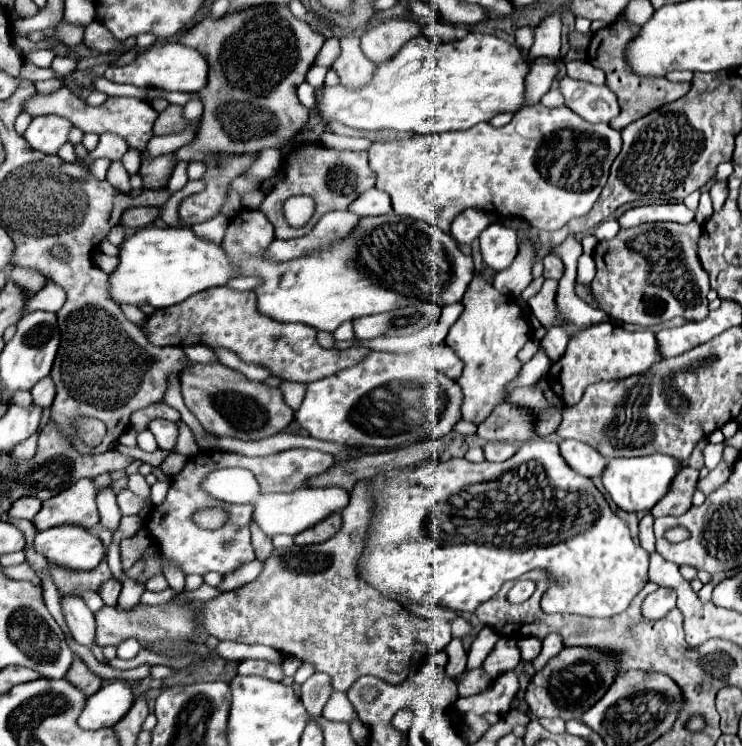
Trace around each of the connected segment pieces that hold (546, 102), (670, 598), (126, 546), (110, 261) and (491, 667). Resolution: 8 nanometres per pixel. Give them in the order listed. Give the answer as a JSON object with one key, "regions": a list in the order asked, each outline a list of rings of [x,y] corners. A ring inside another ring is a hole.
{"regions":[[[[558,78],[554,80],[549,92],[543,96],[540,103],[542,103],[544,107],[547,106],[548,109],[560,109],[560,107],[566,107],[564,106],[564,97],[558,88]]],[[[660,587],[644,599],[642,615],[648,621],[656,621],[662,619],[670,609],[674,609],[674,605],[676,605],[676,593],[672,589]]],[[[146,533],[146,539],[124,539],[120,543],[121,563],[126,569],[130,569],[142,555],[144,551],[148,549],[148,545],[152,542],[149,533]]],[[[100,253],[100,255],[94,259],[94,263],[96,263],[104,273],[112,273],[112,271],[118,267],[118,257],[108,257],[108,255]]],[[[502,637],[492,653],[484,659],[484,671],[496,679],[496,675],[502,675],[510,669],[514,669],[520,663],[520,647],[516,645],[514,637]]]]}

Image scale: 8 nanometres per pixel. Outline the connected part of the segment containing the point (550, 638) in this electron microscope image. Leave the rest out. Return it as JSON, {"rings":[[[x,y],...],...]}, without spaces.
{"rings":[[[550,633],[550,635],[546,635],[546,637],[544,637],[542,653],[532,661],[532,665],[540,671],[542,665],[544,665],[548,659],[552,659],[554,655],[558,655],[562,649],[564,649],[564,641],[562,641],[562,637],[560,637],[558,633]]]}

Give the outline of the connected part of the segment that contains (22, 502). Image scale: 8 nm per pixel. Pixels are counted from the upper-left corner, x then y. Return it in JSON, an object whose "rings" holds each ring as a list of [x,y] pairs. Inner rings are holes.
{"rings":[[[24,497],[24,499],[18,499],[12,505],[12,509],[8,511],[8,515],[14,517],[14,519],[30,519],[32,521],[36,517],[36,513],[40,511],[40,507],[42,507],[42,501],[40,499]]]}

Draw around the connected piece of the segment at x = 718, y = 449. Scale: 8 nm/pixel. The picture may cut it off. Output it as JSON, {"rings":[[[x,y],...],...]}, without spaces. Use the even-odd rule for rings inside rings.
{"rings":[[[718,443],[718,445],[708,445],[706,449],[704,449],[704,459],[706,459],[706,467],[712,471],[718,463],[720,463],[720,459],[722,459],[722,453],[724,453],[724,449],[726,449],[726,445],[724,443]]]}

